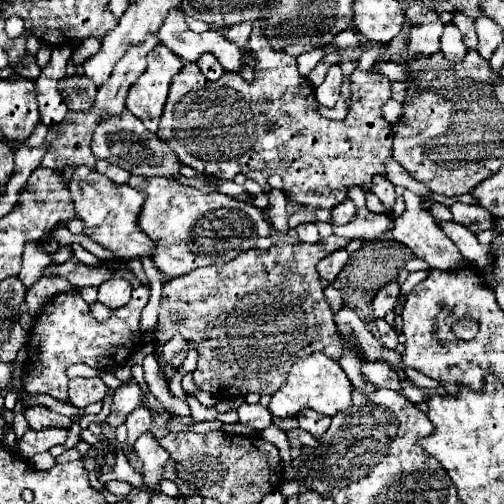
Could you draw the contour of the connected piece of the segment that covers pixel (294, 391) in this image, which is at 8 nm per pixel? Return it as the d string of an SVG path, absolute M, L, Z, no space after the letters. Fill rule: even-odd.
M312 353L298 363L292 365L286 383L272 395L272 401L268 405L272 415L278 417L292 417L300 413L302 409L316 409L318 413L324 413L328 417L336 415L338 411L344 411L352 405L352 383L348 383L348 377L344 375L344 369L338 367L336 361L328 359L322 353Z

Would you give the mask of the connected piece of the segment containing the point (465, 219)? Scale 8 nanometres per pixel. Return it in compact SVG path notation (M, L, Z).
M452 203L450 209L452 209L452 221L464 225L472 233L492 229L492 215L488 215L488 211L484 211L484 207L480 205Z

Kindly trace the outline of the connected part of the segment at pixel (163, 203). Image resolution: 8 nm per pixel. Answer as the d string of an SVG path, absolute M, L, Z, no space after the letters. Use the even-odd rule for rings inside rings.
M132 175L128 185L148 193L148 201L142 205L138 225L156 243L152 261L162 273L170 277L186 275L198 267L232 261L242 251L254 249L258 237L270 237L272 227L264 219L264 213L250 203L232 201L222 193L202 193L166 177ZM224 229L226 237L222 237Z

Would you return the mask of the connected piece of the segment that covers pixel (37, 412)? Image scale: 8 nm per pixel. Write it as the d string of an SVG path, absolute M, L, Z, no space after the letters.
M42 405L28 407L24 411L24 417L28 421L28 427L34 429L34 431L42 431L42 429L50 429L50 427L68 429L72 425L70 417L64 417L64 415L48 409L48 407L42 407Z

